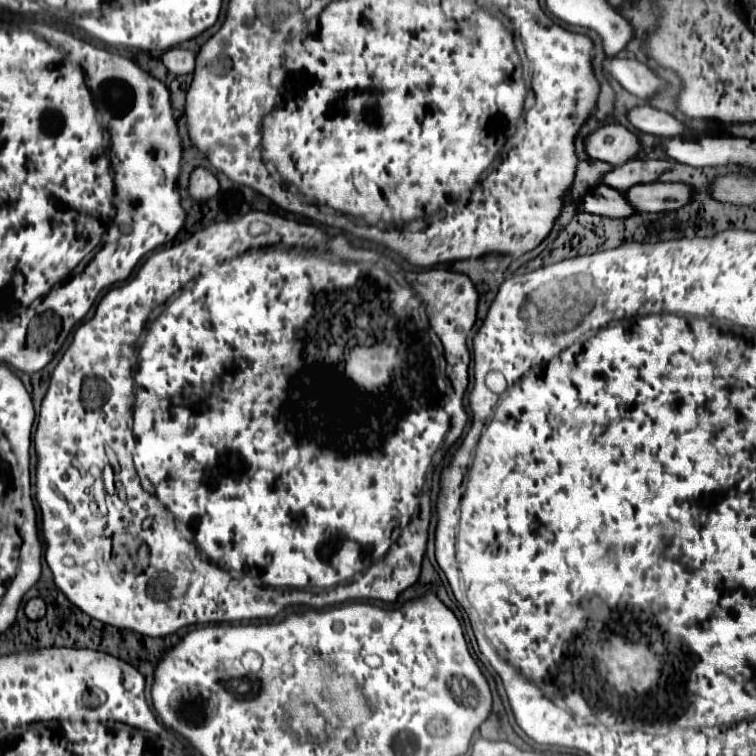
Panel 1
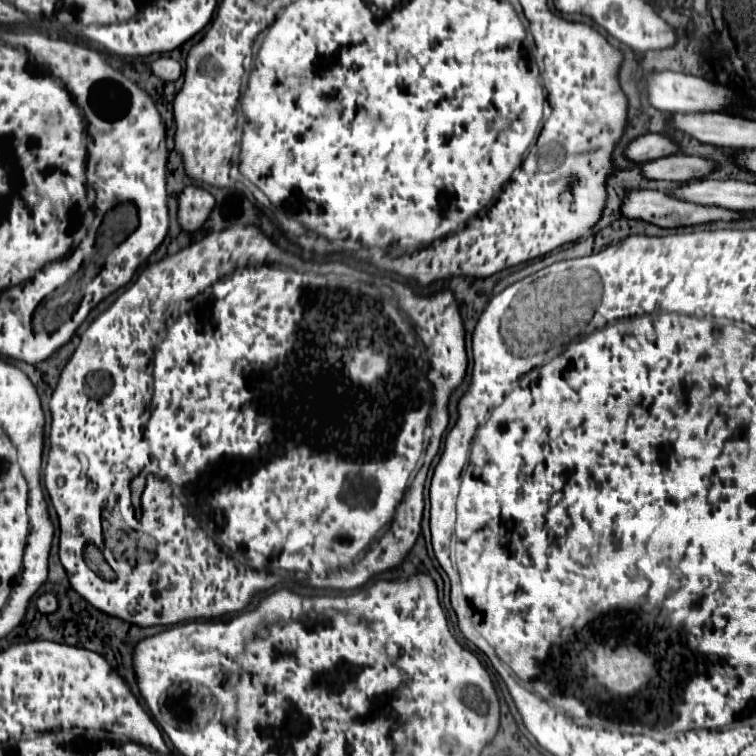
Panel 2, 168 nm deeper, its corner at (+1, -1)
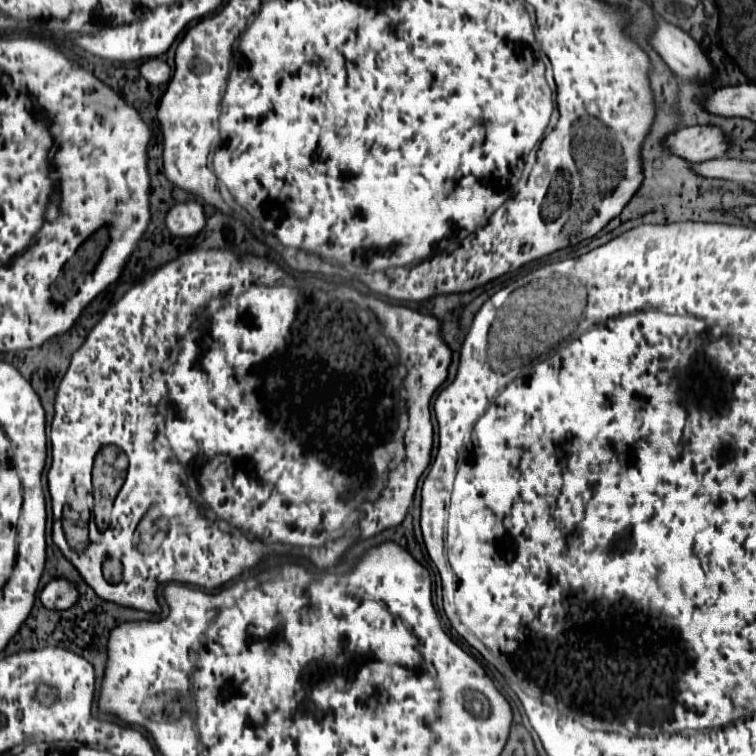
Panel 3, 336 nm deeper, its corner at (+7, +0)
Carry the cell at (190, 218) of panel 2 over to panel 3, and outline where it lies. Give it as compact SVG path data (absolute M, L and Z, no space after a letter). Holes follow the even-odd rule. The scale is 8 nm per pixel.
M186 201L186 203L176 203L168 211L168 229L172 235L178 237L194 237L198 235L206 225L206 217L202 211L202 205L198 201Z

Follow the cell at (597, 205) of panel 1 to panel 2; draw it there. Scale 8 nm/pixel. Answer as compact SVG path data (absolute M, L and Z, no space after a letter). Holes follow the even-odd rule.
M628 190L622 198L620 214L630 220L644 220L650 224L656 224L660 228L678 228L678 226L692 226L692 224L704 224L704 222L714 222L714 220L732 220L732 218L742 218L744 214L732 212L732 210L720 210L714 206L696 206L688 202L674 200L666 196L664 192L656 190Z

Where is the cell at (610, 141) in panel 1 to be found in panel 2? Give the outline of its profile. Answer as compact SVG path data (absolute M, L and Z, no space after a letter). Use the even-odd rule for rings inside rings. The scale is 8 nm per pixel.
M642 134L634 138L624 150L624 156L630 162L638 162L638 164L670 154L676 154L676 144L662 134Z

